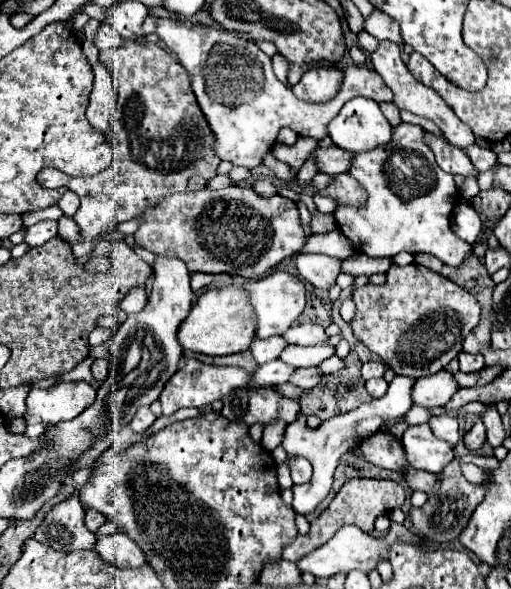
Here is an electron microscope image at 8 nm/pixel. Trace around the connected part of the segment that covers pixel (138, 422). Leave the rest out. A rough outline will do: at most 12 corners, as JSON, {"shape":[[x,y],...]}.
{"shape":[[150,407],[136,411],[130,427],[144,433],[154,421]]}

